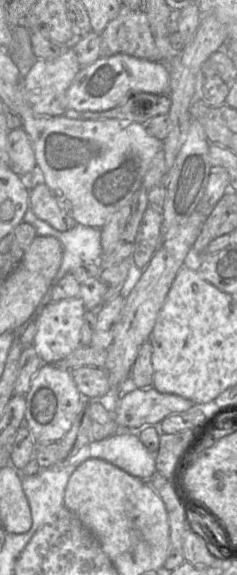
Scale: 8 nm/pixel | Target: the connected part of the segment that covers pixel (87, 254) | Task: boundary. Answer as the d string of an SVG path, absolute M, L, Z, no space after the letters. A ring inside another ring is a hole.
M30 207L23 217L23 222L32 224L38 236L53 236L63 246L62 263L52 285L56 285L61 278L75 267L84 263L97 263L102 256L101 229L99 228L78 223L68 231L58 231L38 218Z

